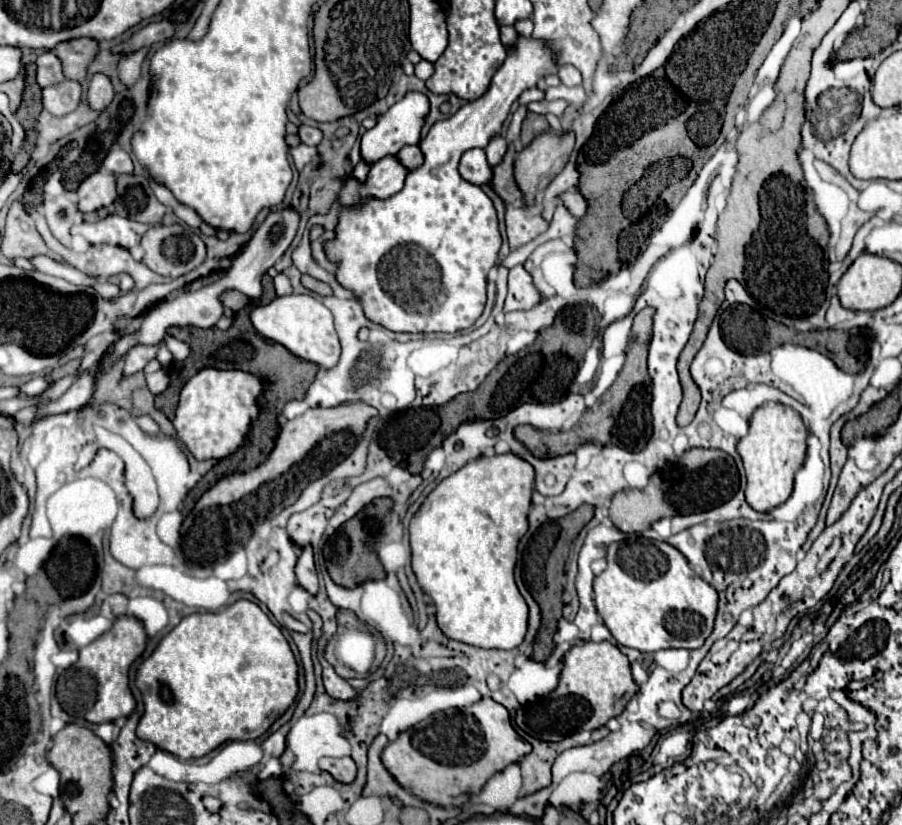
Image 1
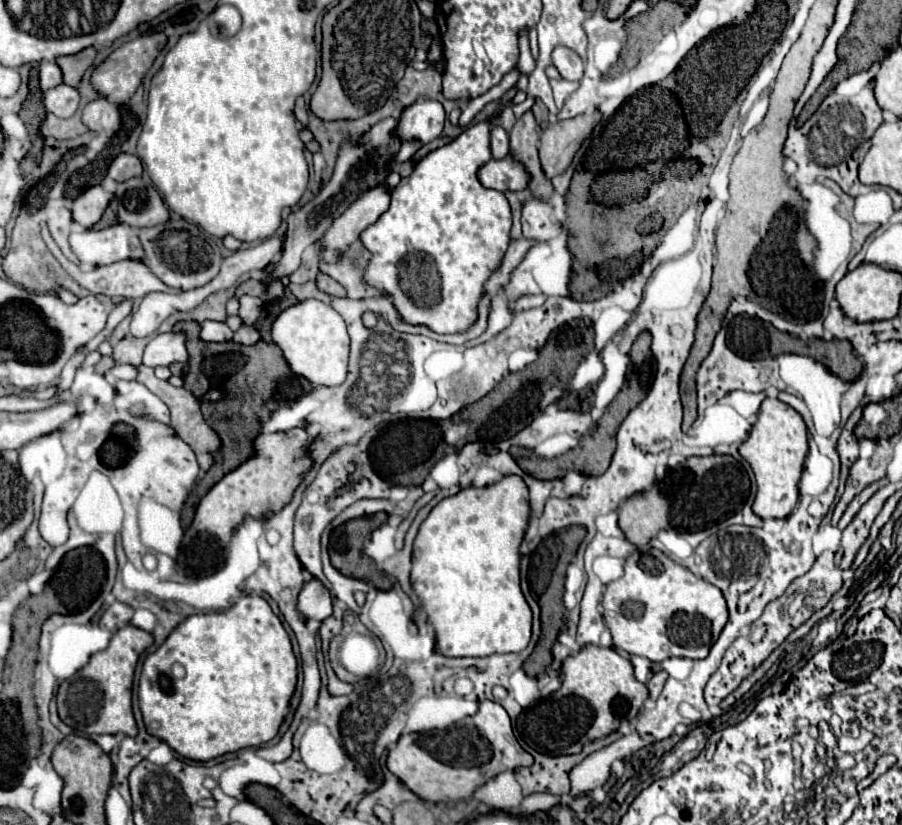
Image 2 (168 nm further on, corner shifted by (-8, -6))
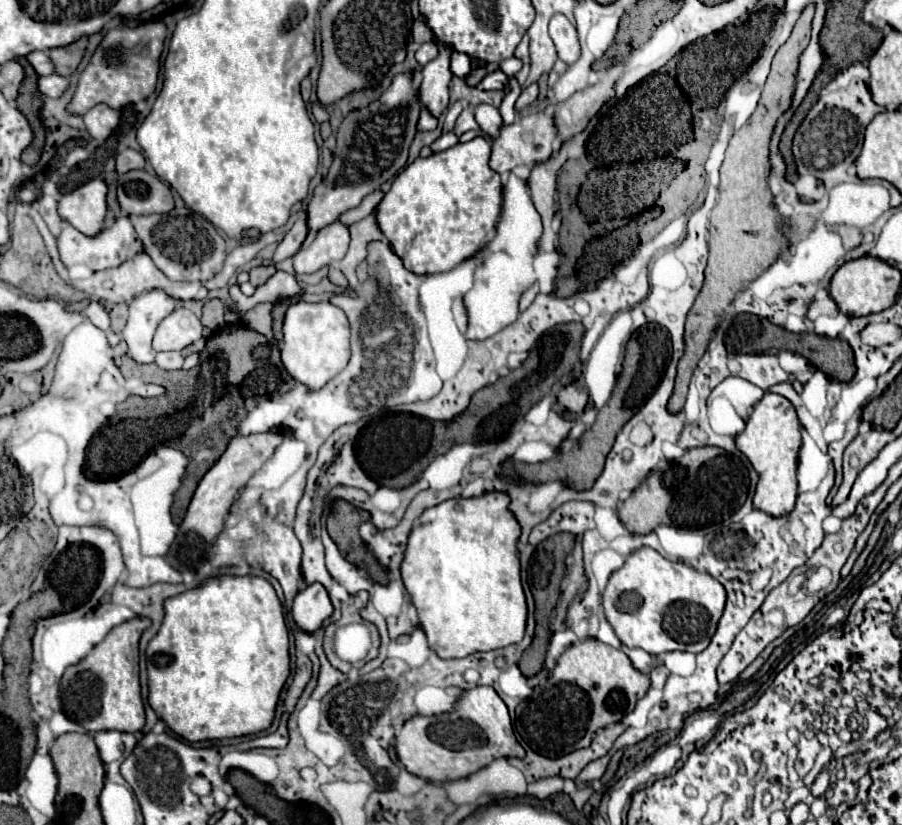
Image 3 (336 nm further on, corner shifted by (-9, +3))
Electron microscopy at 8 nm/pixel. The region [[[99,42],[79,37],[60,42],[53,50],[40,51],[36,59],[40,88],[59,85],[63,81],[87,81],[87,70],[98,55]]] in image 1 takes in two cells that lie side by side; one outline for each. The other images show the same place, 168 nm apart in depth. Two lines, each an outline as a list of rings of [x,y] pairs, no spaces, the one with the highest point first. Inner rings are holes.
[[[79,37],[60,42],[53,50],[62,61],[66,80],[84,83],[87,81],[88,66],[98,55],[99,42],[92,38]]]
[[[54,50],[40,51],[36,66],[37,82],[40,88],[56,86],[67,81],[63,73],[62,61],[55,55]]]

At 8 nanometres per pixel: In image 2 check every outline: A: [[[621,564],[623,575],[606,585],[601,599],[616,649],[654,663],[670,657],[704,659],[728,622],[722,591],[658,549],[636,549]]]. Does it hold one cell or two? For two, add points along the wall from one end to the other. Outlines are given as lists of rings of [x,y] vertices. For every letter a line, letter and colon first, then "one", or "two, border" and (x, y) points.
A: one

